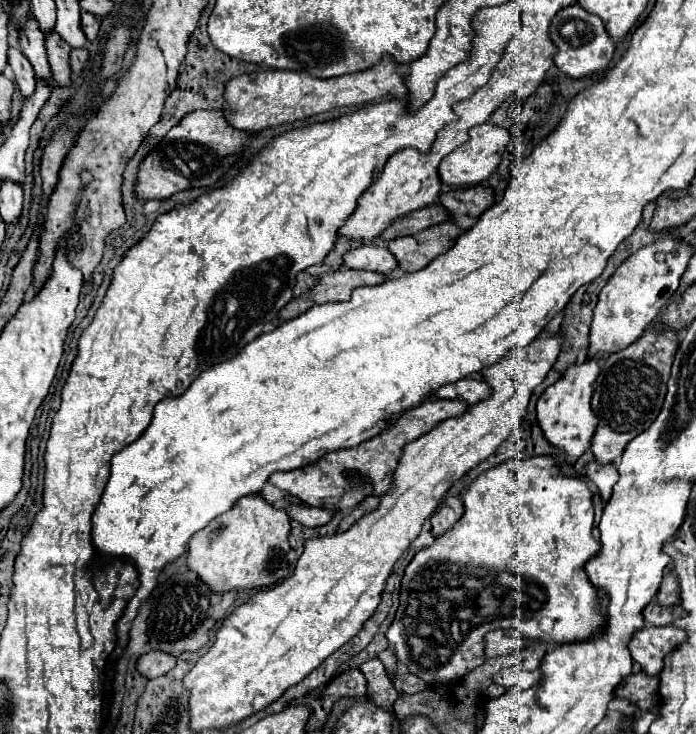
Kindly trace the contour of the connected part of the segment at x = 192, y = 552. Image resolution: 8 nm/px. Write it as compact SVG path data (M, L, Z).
M251 494L249 498L237 500L229 512L193 534L189 540L187 566L215 594L247 588L271 588L289 576L289 552L289 516L285 510L265 504L259 494Z

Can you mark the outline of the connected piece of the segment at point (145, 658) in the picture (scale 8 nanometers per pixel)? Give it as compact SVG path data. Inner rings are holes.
M151 650L151 652L143 654L143 656L137 660L137 672L139 672L141 676L149 678L149 680L167 674L173 666L175 666L175 658L173 658L171 654L159 652L159 650Z

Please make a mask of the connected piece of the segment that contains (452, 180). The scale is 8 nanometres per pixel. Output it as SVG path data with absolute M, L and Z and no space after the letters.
M489 120L479 126L473 126L473 130L469 130L469 140L443 158L443 162L439 166L441 182L453 184L453 186L473 186L473 184L487 180L497 170L501 156L503 156L505 148L509 146L509 142L511 142L509 128L497 126Z

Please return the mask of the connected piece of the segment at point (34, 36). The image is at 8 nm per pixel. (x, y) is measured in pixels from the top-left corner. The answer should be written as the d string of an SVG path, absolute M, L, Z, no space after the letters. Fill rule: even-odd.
M31 18L31 20L29 20L29 26L25 26L25 30L21 30L19 44L21 44L21 52L23 52L23 54L29 58L29 62L33 64L37 78L41 78L43 82L49 82L49 84L55 88L55 84L53 84L53 74L51 74L51 70L49 70L49 60L47 60L45 36L41 34L35 18Z

